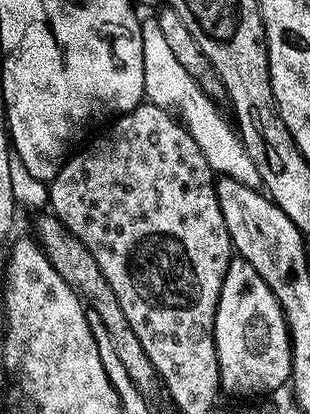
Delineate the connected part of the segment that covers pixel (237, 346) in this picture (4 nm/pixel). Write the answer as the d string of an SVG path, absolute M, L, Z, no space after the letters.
M240 258L229 261L227 274L223 278L223 290L219 294L213 337L217 347L222 393L245 396L241 398L261 398L257 396L263 395L264 392L273 392L284 384L286 387L290 383L293 375L293 345L289 338L289 328L285 325L285 315L271 286L263 282L259 270L255 270L251 262Z

